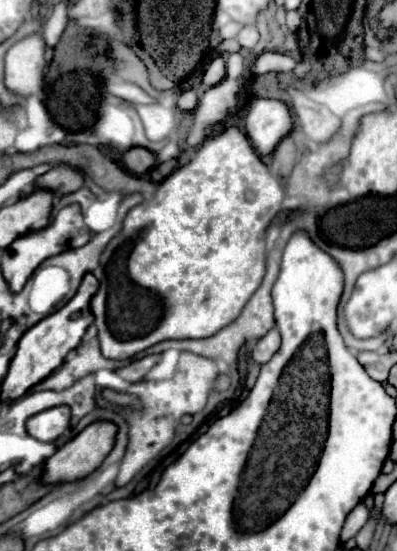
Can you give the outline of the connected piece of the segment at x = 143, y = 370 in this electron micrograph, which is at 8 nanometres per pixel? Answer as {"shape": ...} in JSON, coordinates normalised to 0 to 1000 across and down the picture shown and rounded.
{"shape":[[[401,642],[365,646],[360,653],[340,653],[340,657],[320,661],[315,668],[295,672],[295,679],[300,679],[305,686],[315,686],[320,693],[355,693],[355,690],[370,682],[370,675],[375,675],[395,657],[401,657]]]}

